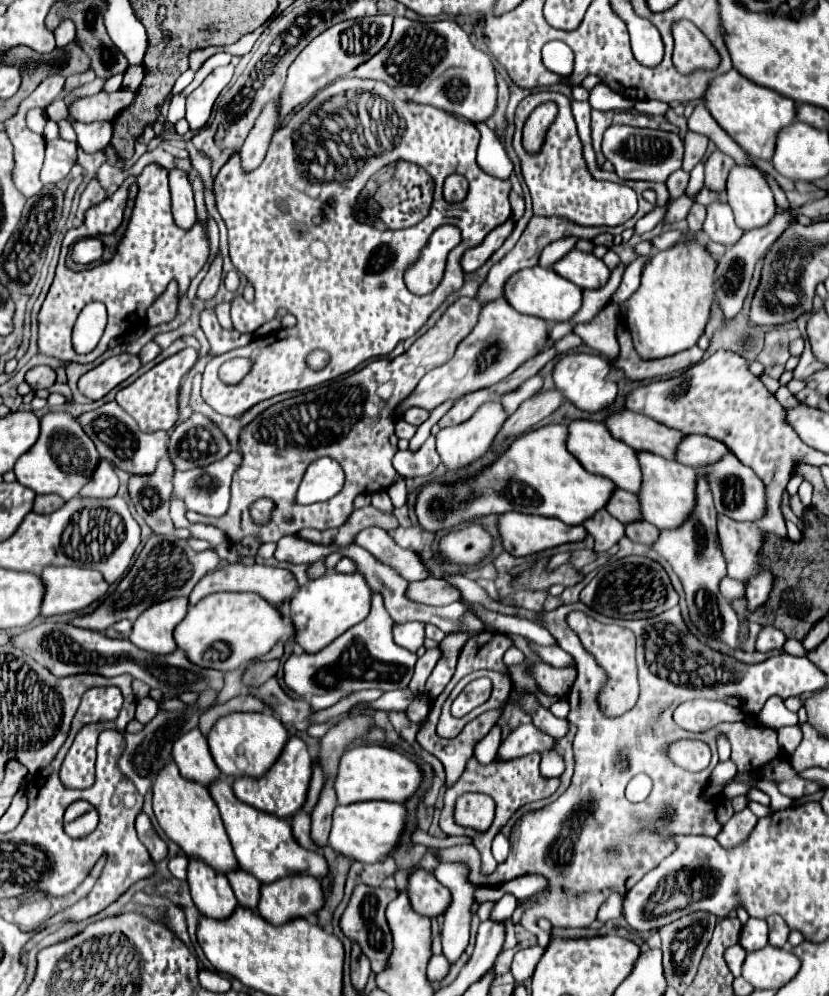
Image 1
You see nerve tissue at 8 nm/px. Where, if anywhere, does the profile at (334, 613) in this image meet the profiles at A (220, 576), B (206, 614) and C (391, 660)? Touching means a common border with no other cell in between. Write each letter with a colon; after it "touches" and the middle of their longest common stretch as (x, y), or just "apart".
A: touches (293, 594)
B: touches (292, 626)
C: touches (345, 630)

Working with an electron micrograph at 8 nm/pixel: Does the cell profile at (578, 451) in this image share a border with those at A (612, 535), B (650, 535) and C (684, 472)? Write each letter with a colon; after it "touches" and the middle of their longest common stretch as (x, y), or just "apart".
A: apart
B: apart
C: touches (640, 471)

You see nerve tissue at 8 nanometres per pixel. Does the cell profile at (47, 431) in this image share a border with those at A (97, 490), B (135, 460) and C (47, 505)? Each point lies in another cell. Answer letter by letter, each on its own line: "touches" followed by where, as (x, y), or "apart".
A: touches (89, 478)
B: touches (89, 437)
C: touches (52, 493)

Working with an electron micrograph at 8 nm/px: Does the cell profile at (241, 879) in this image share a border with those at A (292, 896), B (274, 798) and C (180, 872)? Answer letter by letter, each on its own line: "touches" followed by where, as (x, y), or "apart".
A: touches (258, 897)
B: apart
C: apart

